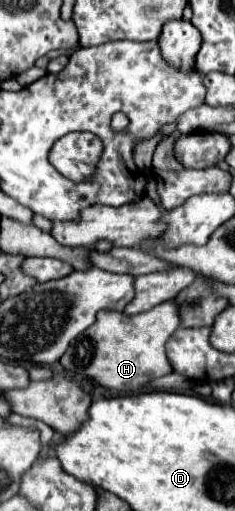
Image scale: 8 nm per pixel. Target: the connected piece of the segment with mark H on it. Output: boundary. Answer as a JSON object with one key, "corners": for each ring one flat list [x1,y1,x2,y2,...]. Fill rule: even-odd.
{"corners":[[171,301,131,317,115,311,99,311,97,321,69,345,59,363,65,371,83,373,105,389,137,391,151,379,173,371,169,361,165,361,165,341,173,335,179,323,181,319,177,315,177,307]]}

